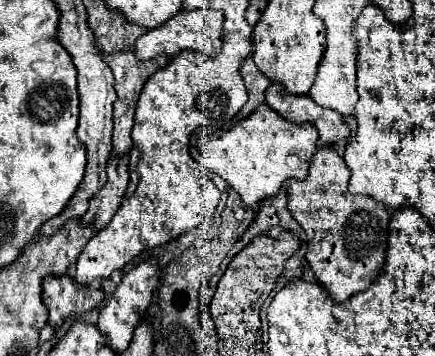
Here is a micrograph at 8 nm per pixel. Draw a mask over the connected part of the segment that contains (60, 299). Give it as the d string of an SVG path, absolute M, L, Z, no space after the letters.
M49 275L43 281L43 303L49 311L49 323L59 327L65 317L95 309L103 301L103 289L91 285L79 285L73 277Z

